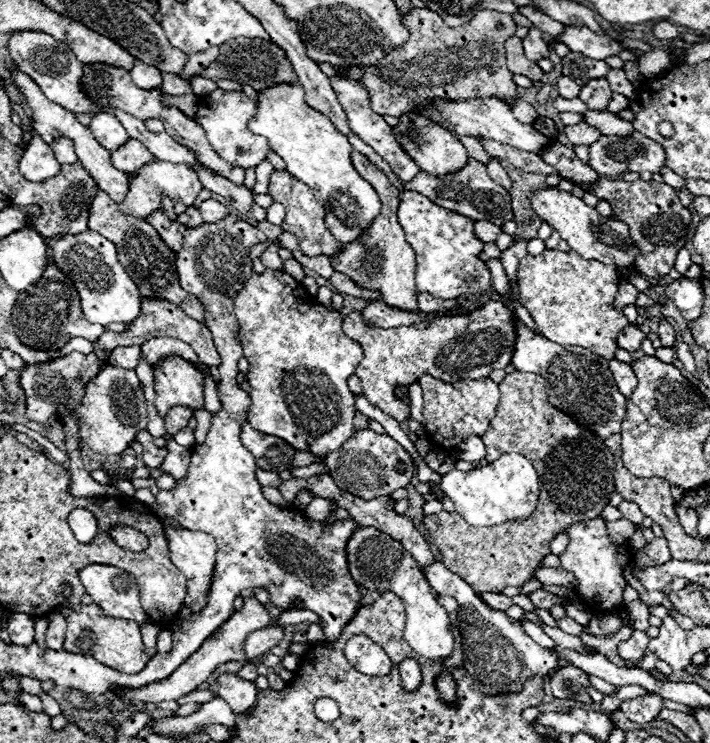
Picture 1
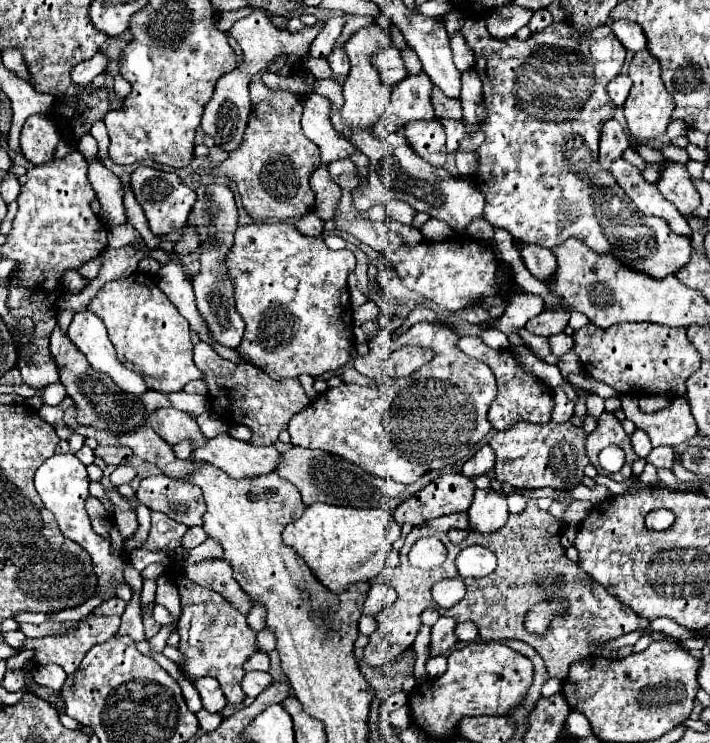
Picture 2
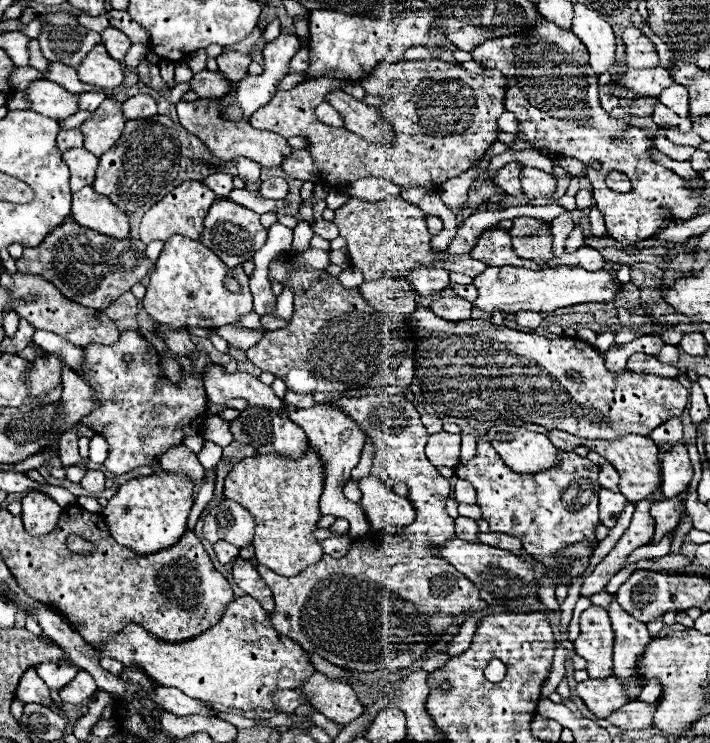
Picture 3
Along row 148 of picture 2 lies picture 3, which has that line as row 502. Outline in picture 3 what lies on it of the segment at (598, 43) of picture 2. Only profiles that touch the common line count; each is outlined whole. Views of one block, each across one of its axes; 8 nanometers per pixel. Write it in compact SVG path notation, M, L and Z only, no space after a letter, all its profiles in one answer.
M480 436L476 444L476 456L468 462L460 462L454 470L458 478L472 482L476 488L476 500L482 508L482 518L490 524L490 530L520 538L528 554L556 570L557 578L564 581L566 570L558 568L558 560L552 556L552 552L564 550L574 542L596 540L594 528L600 524L600 466L574 452L560 452L560 456L560 464L546 472L518 474L500 460L488 438Z

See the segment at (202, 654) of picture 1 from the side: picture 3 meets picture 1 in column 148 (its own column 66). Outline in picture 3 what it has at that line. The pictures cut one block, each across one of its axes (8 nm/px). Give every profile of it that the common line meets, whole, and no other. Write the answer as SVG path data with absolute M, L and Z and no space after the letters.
M78 672L72 682L68 682L64 688L60 688L60 698L62 698L62 702L80 704L86 698L90 698L96 690L98 690L98 686L92 680L92 676L88 676L88 672Z

